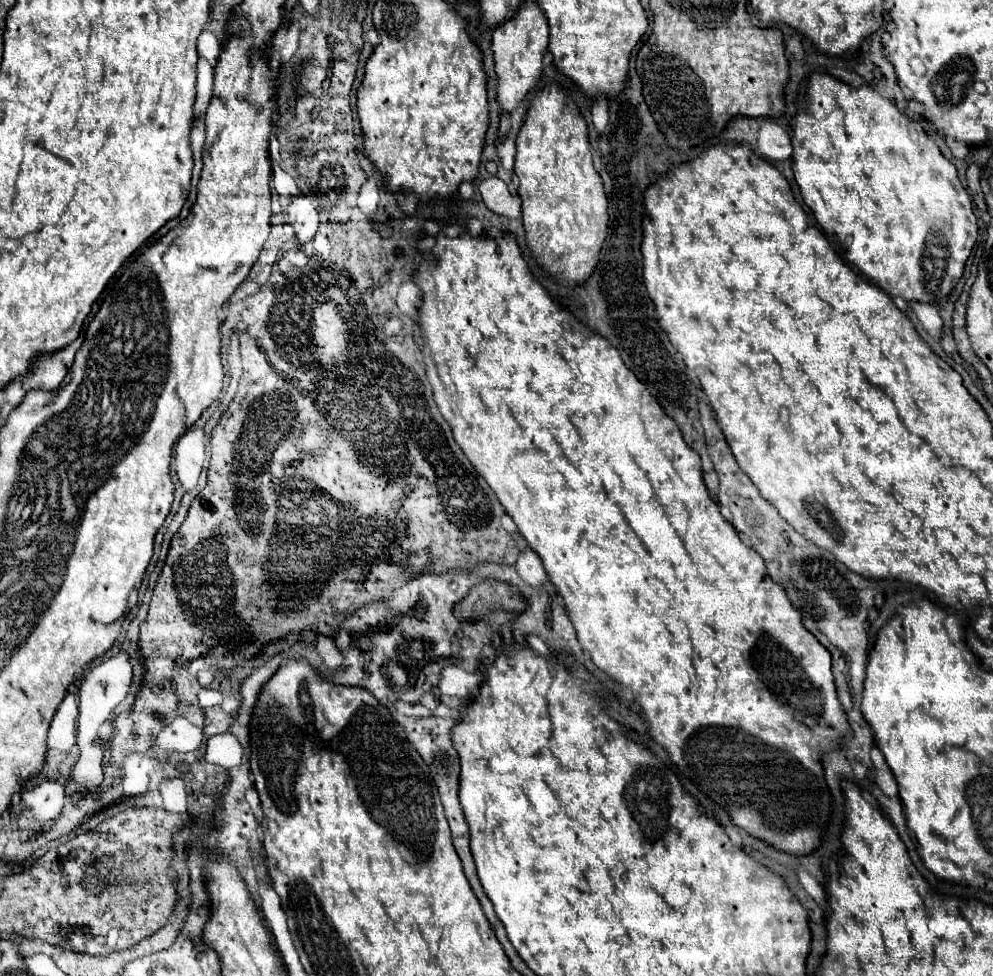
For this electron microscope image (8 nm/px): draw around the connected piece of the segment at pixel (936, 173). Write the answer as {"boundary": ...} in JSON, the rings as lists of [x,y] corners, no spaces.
{"boundary":[[[813,72],[807,82],[805,104],[799,106],[797,114],[791,118],[791,130],[793,130],[793,138],[791,138],[793,174],[795,174],[795,182],[799,184],[803,202],[811,208],[817,224],[825,230],[825,234],[839,238],[839,242],[845,246],[845,258],[853,266],[857,266],[871,282],[875,282],[879,288],[883,288],[889,296],[901,296],[907,302],[919,300],[919,302],[927,302],[927,304],[937,304],[939,300],[943,300],[951,292],[951,288],[959,282],[959,278],[963,276],[965,260],[969,258],[971,248],[977,240],[977,218],[973,216],[971,198],[969,198],[967,190],[961,186],[955,166],[939,152],[937,144],[929,138],[929,134],[923,130],[923,126],[919,122],[915,122],[913,118],[909,118],[901,108],[897,108],[897,104],[893,100],[889,100],[889,98],[881,96],[877,90],[873,90],[869,84],[855,88],[831,74]]]}

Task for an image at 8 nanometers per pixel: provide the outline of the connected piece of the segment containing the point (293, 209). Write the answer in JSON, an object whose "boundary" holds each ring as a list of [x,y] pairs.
{"boundary":[[[297,194],[291,198],[291,204],[287,208],[287,216],[289,216],[289,224],[295,228],[295,234],[299,238],[299,242],[309,242],[317,228],[319,228],[319,212],[311,200],[311,196],[307,194]]]}

